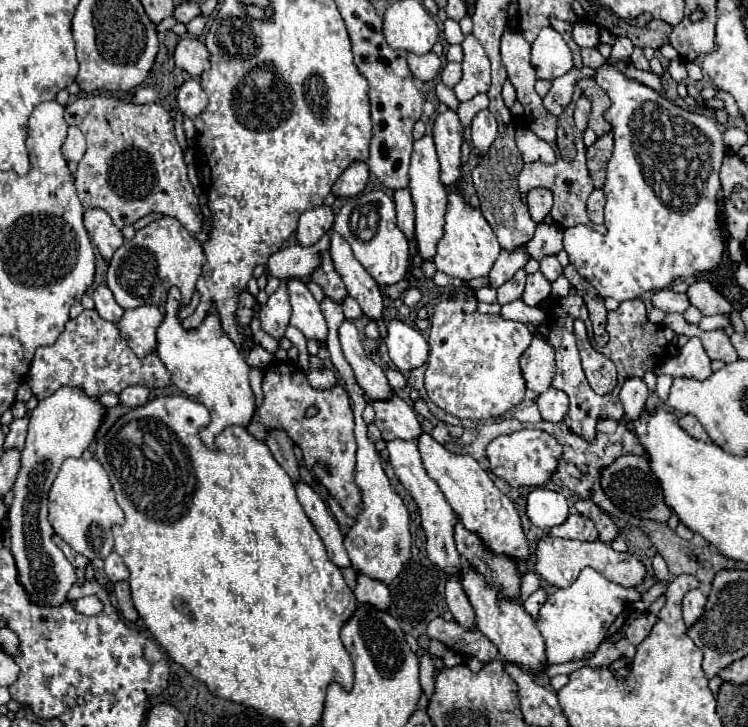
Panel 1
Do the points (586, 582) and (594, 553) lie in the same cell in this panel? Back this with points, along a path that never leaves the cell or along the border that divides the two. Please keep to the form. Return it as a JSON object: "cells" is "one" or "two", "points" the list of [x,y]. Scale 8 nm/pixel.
{"cells":"two","points":[[553,589],[570,587],[585,567],[592,567],[609,581],[617,583],[617,585],[622,585],[626,588],[637,588]]}

